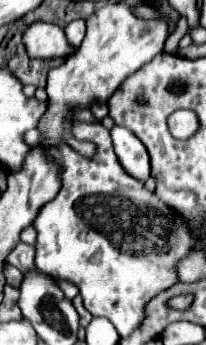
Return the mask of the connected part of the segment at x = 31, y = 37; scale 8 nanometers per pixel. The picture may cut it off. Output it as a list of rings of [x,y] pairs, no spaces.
[[[47,22],[31,24],[23,36],[23,42],[31,58],[55,60],[75,54],[75,48],[69,46],[65,32],[59,26]]]

